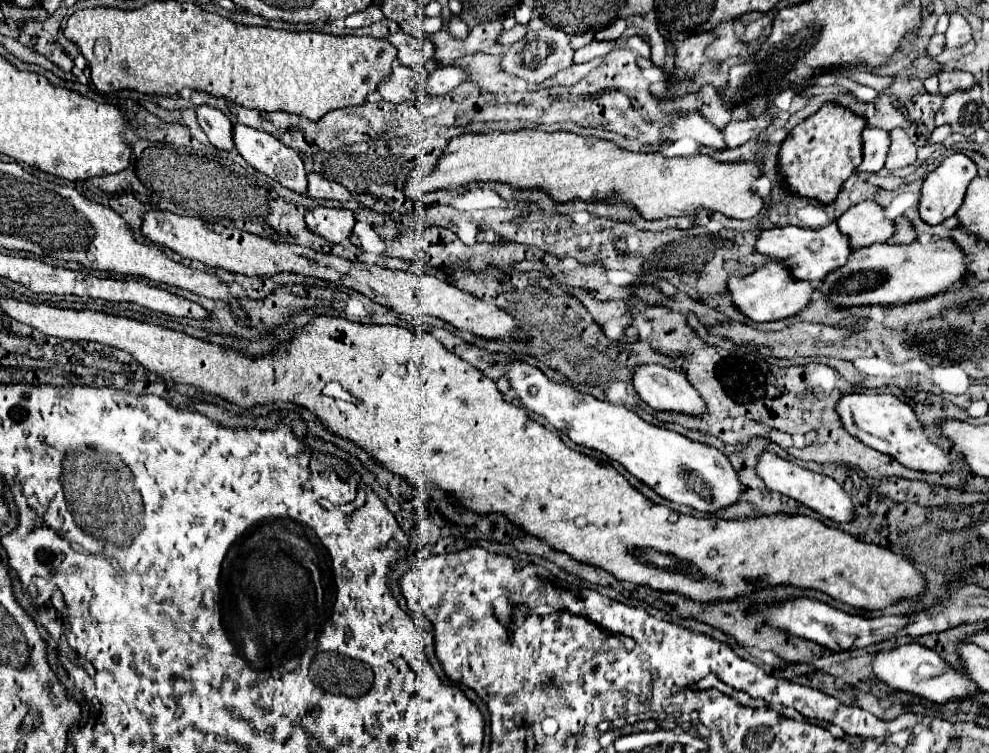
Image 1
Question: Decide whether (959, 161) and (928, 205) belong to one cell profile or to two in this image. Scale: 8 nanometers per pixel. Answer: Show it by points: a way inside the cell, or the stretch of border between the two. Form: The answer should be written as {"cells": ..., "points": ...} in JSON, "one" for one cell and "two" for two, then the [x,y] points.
{"cells":"one","points":[[943,183]]}

